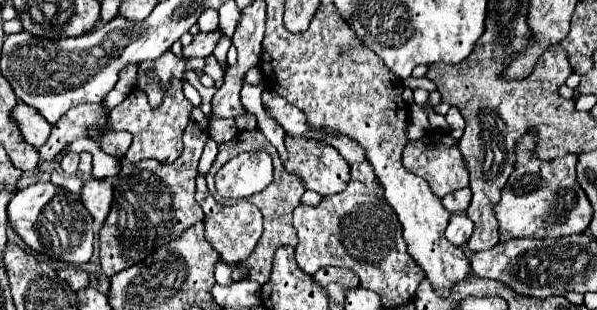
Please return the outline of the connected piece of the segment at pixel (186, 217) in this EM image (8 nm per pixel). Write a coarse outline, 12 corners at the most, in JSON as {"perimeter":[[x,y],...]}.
{"perimeter":[[208,120],[174,164],[122,162],[100,230],[114,276],[204,218],[194,200]]}

